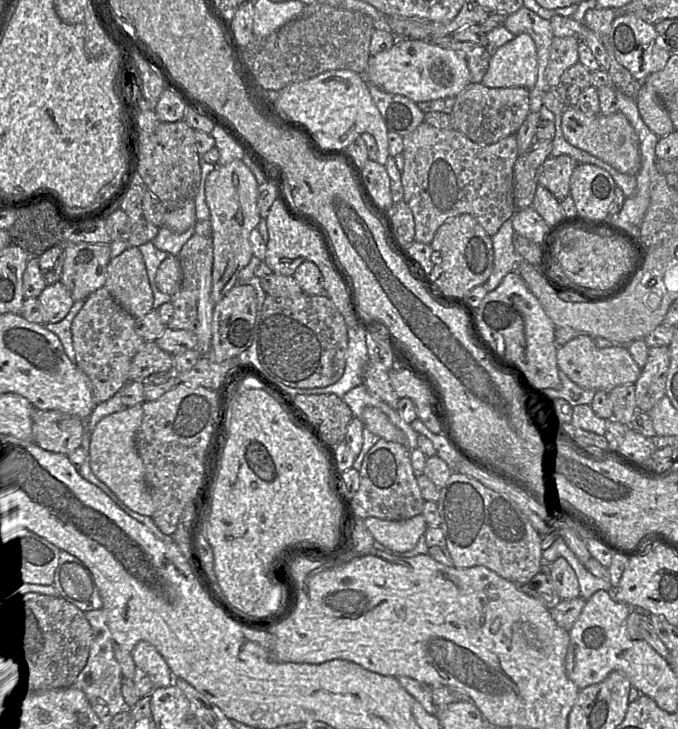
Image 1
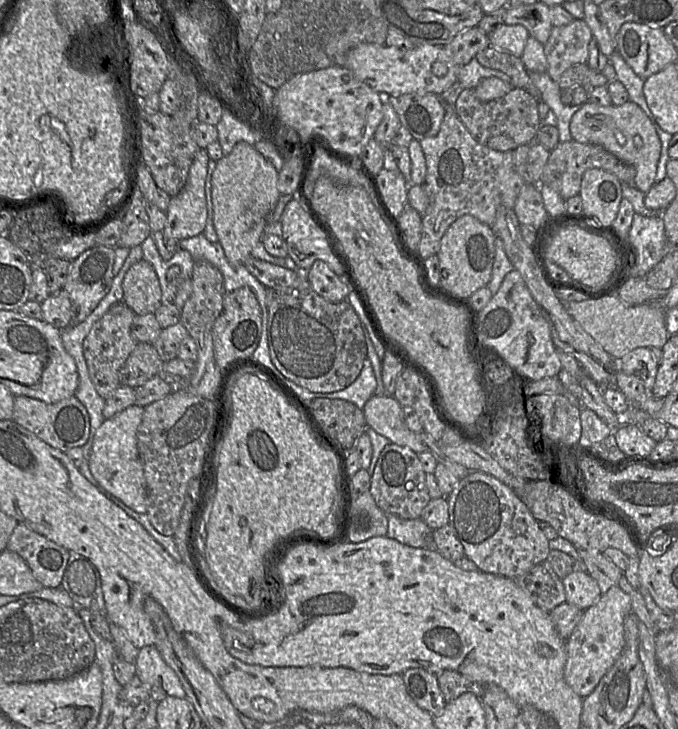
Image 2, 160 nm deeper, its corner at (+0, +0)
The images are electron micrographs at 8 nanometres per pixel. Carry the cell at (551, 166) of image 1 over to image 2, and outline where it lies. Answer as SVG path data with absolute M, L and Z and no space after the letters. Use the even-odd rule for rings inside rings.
M575 140L559 142L550 151L547 163L544 166L540 183L546 184L554 189L563 199L579 195L581 180L584 172L590 168L601 168L613 173L621 183L635 185L635 168L627 164L600 145L580 143Z

